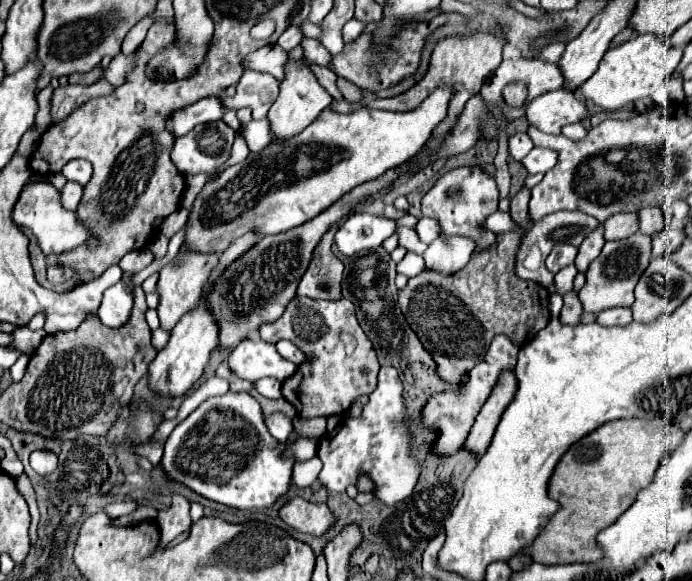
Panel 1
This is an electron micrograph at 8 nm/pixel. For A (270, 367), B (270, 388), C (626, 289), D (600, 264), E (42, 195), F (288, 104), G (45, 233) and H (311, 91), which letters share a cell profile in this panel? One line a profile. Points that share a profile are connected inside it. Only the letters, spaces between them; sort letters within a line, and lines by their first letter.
A
B
C D
E G
F H

